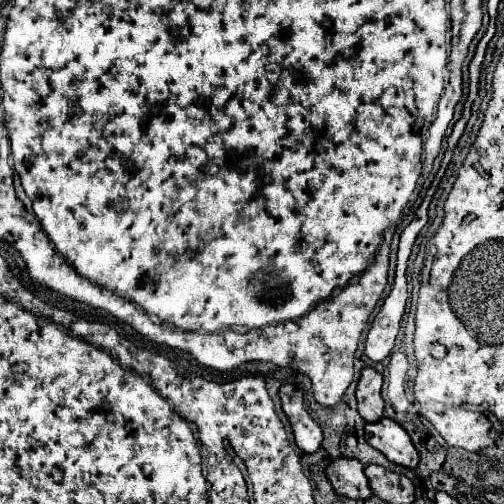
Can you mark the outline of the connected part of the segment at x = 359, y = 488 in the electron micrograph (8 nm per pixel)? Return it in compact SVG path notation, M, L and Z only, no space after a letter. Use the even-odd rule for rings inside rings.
M340 457L332 461L326 469L326 477L330 479L338 495L344 495L350 499L370 499L372 495L372 489L364 475L364 465L356 459Z

